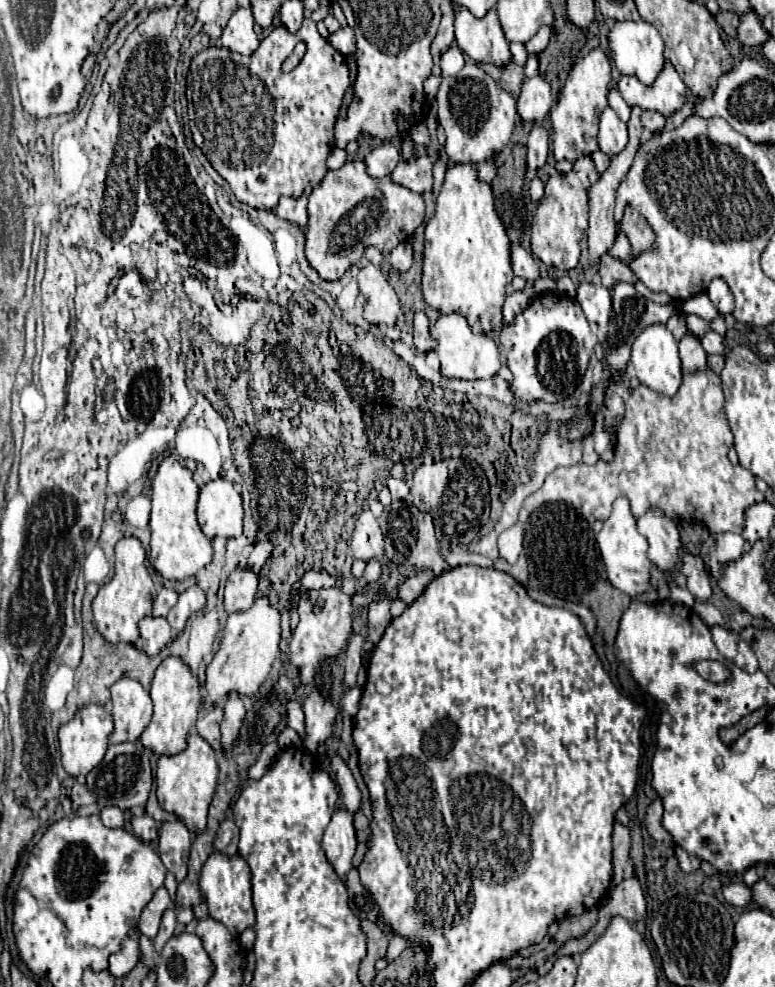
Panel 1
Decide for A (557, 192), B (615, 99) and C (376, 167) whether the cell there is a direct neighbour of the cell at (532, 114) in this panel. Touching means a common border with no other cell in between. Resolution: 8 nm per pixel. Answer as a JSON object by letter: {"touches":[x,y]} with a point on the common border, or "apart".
{"A":"apart","B":"apart","C":"apart"}

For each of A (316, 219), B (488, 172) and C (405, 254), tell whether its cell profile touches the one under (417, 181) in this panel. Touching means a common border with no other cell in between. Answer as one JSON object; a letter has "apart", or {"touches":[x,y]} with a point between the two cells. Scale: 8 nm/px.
{"A":{"touches":[404,186]},"B":"apart","C":"apart"}

